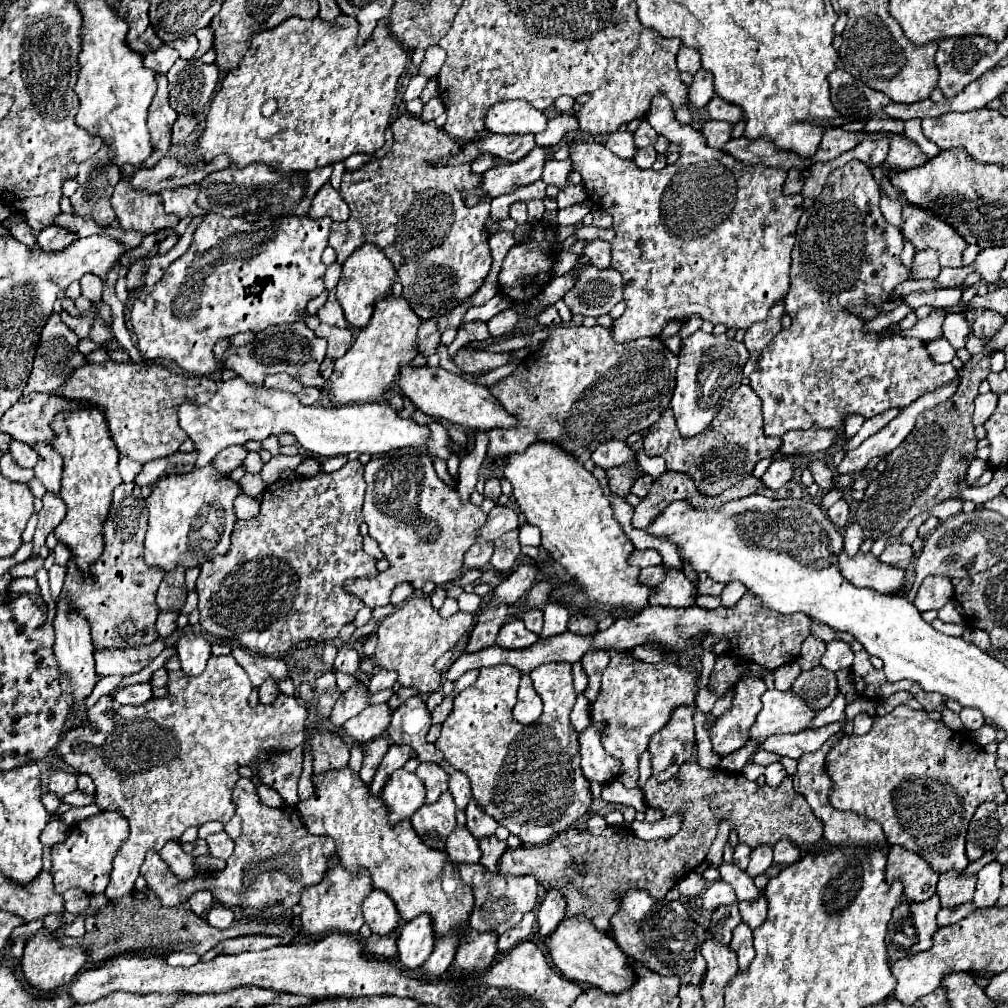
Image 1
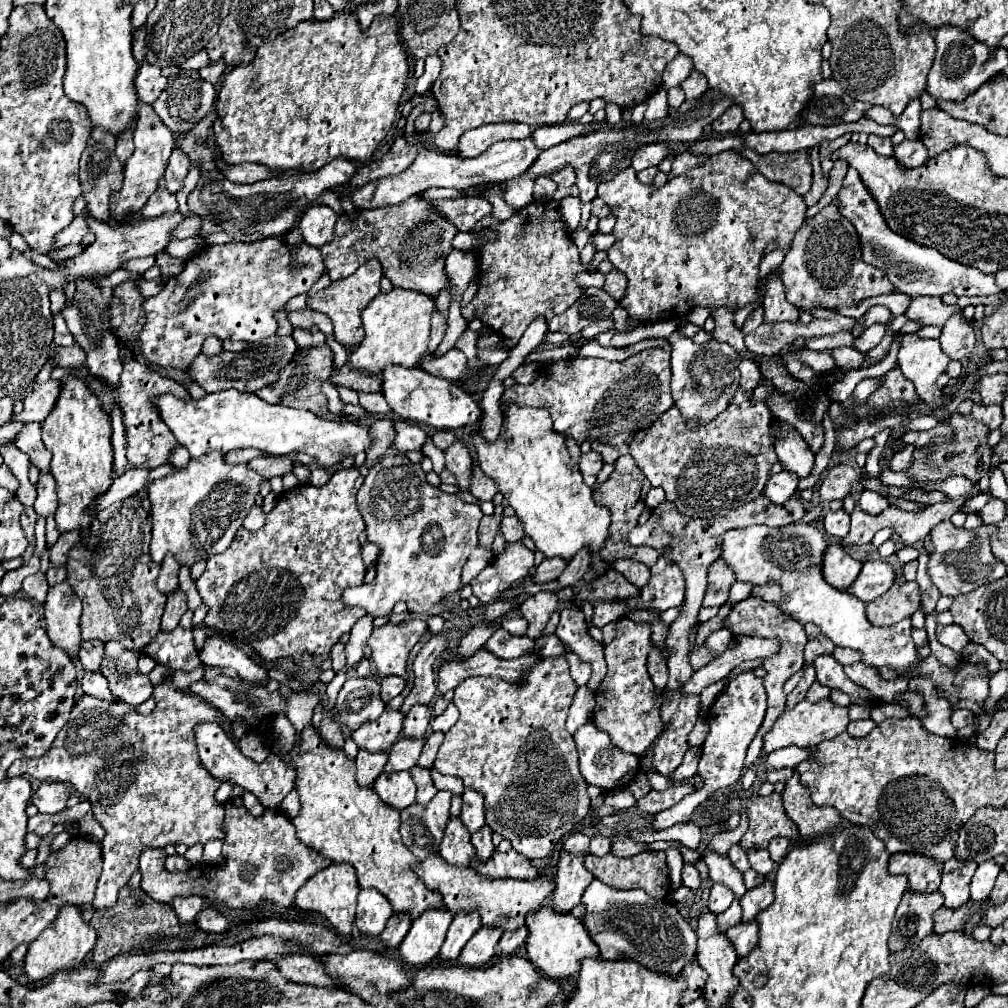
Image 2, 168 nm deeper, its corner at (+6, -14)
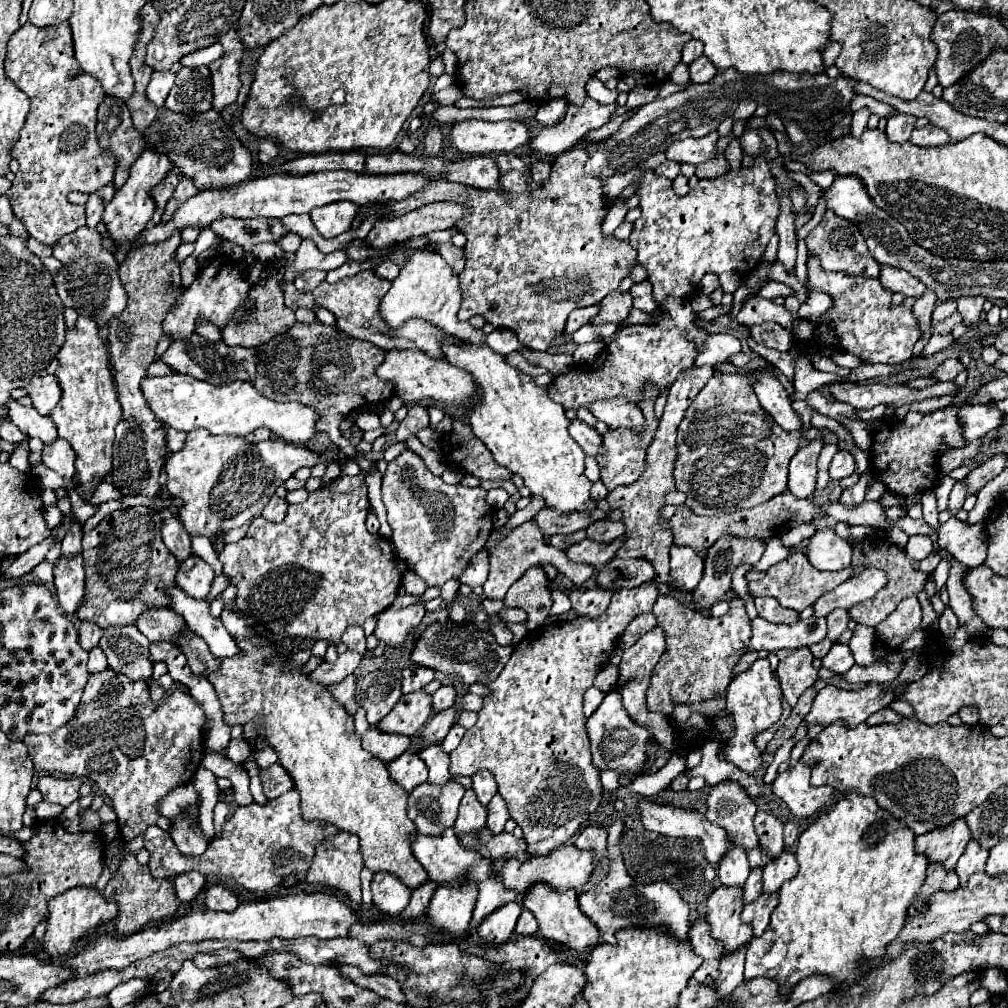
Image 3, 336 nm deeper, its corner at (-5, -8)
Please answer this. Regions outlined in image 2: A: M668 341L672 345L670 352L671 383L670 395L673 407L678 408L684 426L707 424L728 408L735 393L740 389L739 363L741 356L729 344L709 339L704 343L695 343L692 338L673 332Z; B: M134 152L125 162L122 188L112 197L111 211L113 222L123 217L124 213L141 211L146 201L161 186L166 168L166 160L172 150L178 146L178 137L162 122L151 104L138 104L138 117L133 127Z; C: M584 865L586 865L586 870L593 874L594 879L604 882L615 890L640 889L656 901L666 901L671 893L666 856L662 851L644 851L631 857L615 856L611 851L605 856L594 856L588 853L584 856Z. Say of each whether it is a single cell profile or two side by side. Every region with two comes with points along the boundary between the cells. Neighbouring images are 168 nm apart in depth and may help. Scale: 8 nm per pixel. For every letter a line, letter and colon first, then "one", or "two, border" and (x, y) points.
A: one
B: one
C: one

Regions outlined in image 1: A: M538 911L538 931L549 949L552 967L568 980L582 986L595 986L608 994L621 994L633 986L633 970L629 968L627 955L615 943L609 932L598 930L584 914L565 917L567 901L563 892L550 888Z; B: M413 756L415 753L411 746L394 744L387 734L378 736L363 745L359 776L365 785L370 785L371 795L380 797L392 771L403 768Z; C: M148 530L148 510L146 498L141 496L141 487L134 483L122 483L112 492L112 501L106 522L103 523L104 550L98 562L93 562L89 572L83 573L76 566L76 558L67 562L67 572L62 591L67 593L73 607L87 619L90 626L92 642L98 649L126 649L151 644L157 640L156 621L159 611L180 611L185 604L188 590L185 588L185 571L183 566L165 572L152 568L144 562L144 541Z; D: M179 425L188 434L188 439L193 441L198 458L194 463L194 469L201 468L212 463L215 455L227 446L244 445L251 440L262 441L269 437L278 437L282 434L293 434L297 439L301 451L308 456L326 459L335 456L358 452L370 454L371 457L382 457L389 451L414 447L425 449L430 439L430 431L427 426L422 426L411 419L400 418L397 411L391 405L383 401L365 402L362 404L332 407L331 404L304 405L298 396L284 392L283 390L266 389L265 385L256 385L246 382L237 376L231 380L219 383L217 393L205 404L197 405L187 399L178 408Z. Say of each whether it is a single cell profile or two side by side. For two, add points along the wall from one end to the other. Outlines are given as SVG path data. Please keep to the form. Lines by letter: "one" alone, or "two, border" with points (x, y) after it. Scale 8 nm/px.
A: two, border (565, 917), (558, 922), (546, 939)
B: two, border (391, 742), (380, 760), (370, 784)
C: two, border (165, 572), (155, 594), (156, 605), (159, 610)
D: one

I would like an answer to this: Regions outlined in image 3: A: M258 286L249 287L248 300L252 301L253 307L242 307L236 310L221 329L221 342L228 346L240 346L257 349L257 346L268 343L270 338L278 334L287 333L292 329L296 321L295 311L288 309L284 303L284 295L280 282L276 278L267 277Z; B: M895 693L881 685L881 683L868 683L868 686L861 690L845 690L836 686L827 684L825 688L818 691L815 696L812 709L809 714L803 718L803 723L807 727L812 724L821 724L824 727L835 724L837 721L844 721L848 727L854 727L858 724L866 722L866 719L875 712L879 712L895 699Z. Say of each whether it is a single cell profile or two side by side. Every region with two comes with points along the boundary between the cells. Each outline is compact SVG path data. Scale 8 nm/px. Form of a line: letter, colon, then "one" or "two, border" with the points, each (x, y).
A: one
B: one

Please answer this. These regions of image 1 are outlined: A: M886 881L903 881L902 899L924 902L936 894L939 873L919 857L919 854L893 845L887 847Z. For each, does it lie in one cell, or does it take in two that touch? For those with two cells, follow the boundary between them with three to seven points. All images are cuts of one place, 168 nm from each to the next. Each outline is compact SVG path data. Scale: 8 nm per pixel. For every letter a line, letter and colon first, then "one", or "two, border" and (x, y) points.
A: one

